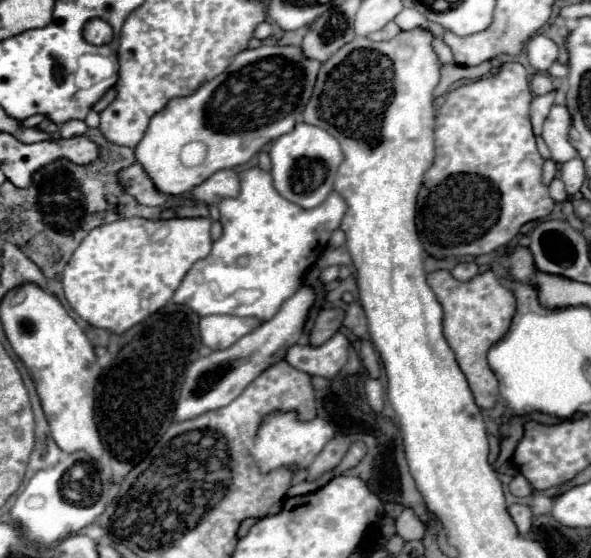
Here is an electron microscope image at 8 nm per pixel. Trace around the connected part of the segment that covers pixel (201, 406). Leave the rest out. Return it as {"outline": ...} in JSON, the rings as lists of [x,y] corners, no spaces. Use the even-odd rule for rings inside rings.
{"outline":[[[300,286],[294,296],[290,296],[274,314],[274,318],[260,324],[256,330],[240,338],[236,344],[232,344],[226,350],[216,350],[208,356],[202,356],[194,360],[186,370],[186,380],[180,392],[180,402],[176,408],[176,420],[190,420],[204,412],[218,410],[226,404],[230,404],[254,378],[258,378],[262,372],[278,364],[290,346],[294,346],[304,330],[306,318],[310,308],[314,306],[316,292],[312,286]]]}

